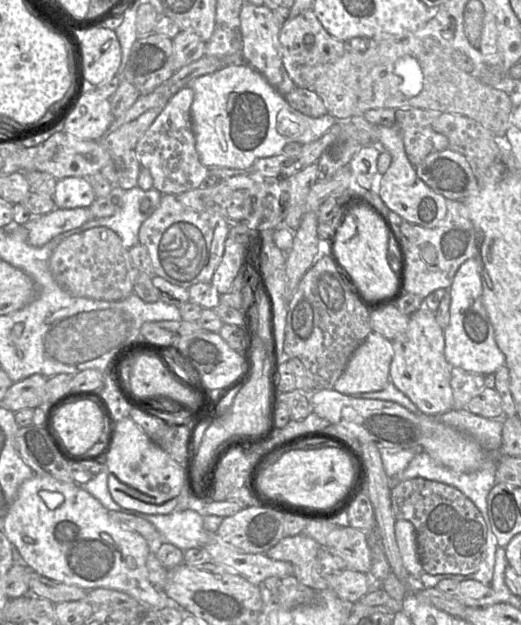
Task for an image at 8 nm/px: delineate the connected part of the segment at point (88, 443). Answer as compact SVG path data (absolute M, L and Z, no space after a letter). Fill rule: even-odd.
M91 400L70 403L51 418L51 426L64 447L73 454L88 450L103 432L103 417Z

